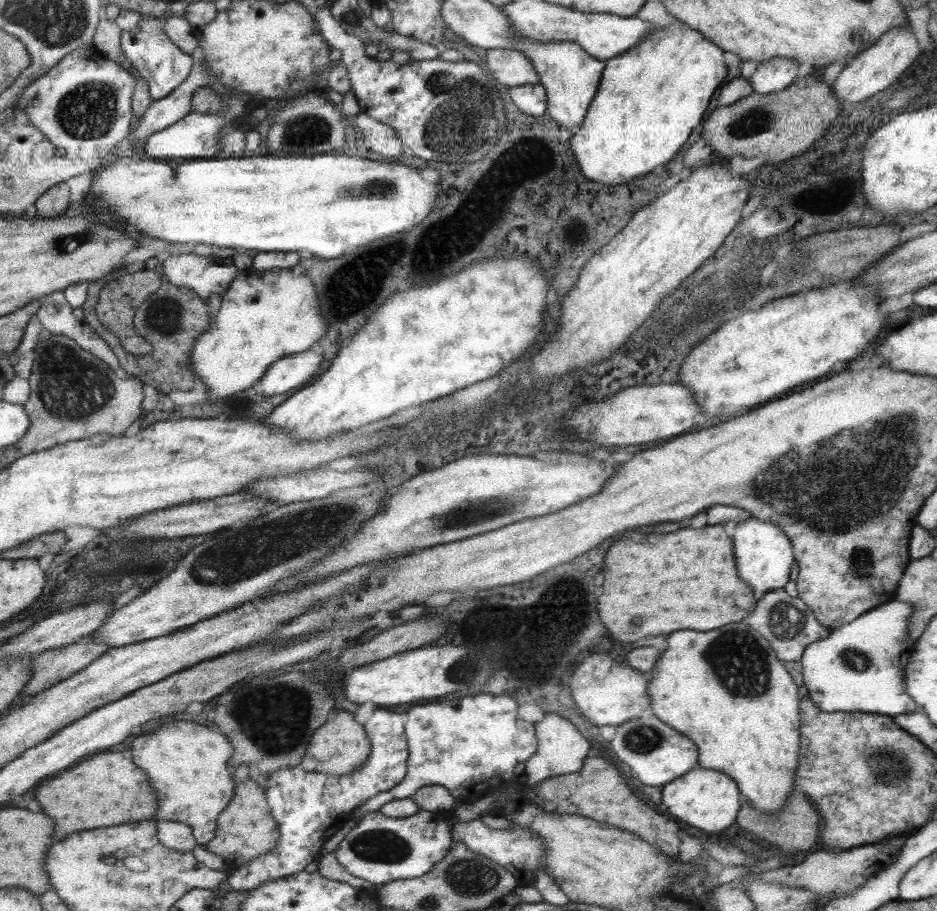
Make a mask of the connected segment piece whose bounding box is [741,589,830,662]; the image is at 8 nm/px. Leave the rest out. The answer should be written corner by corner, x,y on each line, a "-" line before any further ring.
784,589
770,590
756,601
755,610
741,620
747,623
774,649
777,658
785,662
799,661
808,644
823,640
830,631
817,622
814,614
801,602
800,598
788,594

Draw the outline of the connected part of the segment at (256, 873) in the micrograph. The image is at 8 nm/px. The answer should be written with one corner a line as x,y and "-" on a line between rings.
374,710
364,726
370,739
370,754
357,771
349,775
318,774
301,768
278,769
267,778
266,802
277,820
280,835
278,844
267,854
237,867
227,876
225,887
233,891
253,890
263,883
303,872
309,862
316,862
322,844
350,820
352,813
363,802
393,789
406,775
409,747
403,736
403,712

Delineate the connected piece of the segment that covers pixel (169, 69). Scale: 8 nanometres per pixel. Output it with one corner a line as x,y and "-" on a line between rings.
144,16
136,27
123,31
122,49
136,76
147,81
152,100
165,97
181,85
194,63
194,56
187,55
177,44
172,43
163,32
161,20
153,17

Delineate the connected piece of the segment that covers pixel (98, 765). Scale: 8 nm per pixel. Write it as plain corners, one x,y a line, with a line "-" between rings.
121,752
99,754
73,770
61,772
59,778
47,782
47,790
49,792
43,792
41,784
37,790
37,800
49,816
59,818
55,840
69,838
81,830
153,820
157,812
155,790
149,786
147,776

